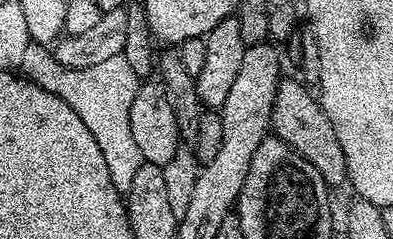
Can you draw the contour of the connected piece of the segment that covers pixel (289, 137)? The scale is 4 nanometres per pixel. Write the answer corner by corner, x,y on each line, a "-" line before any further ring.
283,77
278,83
270,125
273,134
288,145
292,145
292,149
296,149
296,153
300,153
300,157
312,161
312,165
316,165
316,169
320,169
320,177
324,177
327,187
337,189
341,183
347,182
346,158
344,149
340,149
336,129
332,129
332,121
328,121
328,113
324,113
315,92
301,78

